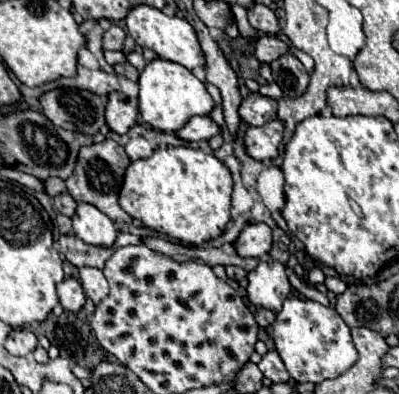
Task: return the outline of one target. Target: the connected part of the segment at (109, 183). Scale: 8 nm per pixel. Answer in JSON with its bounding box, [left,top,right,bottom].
[66,138,132,222]

